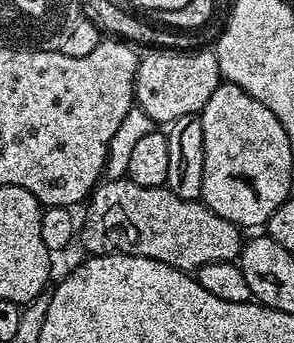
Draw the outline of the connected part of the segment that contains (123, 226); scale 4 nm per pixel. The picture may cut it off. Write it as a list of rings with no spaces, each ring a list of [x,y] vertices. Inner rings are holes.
[[[107,179],[95,186],[85,202],[83,217],[81,213],[81,241],[91,255],[100,253],[120,253],[157,259],[157,263],[169,263],[169,267],[184,271],[198,271],[209,263],[235,261],[243,250],[245,240],[240,226],[221,219],[202,200],[181,199],[166,187],[141,187],[126,179]]]

